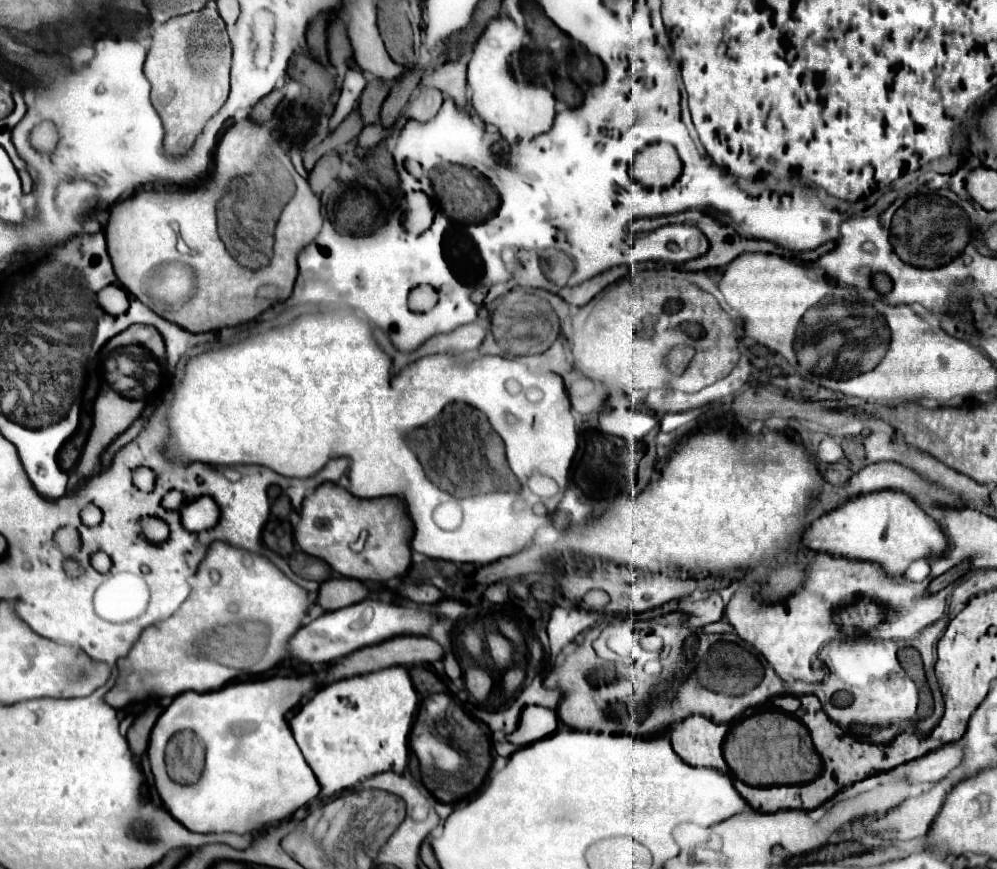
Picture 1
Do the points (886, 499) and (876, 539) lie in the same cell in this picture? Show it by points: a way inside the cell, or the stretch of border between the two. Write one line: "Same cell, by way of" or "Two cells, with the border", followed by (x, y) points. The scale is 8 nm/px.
Same cell, by way of (875, 539)

